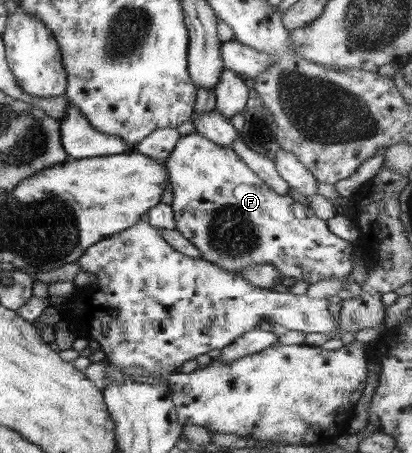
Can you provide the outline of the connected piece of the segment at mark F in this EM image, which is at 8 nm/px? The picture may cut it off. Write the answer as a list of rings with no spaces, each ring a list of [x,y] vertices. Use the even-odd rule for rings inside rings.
[[[197,132],[192,134],[182,135],[169,154],[167,160],[164,161],[168,170],[168,182],[172,187],[173,208],[176,224],[176,229],[179,230],[197,249],[202,253],[202,258],[216,263],[220,268],[225,268],[227,271],[240,274],[240,271],[250,265],[271,265],[281,272],[281,275],[293,277],[296,281],[307,281],[307,283],[317,283],[324,279],[336,277],[348,277],[351,274],[354,265],[353,248],[355,243],[349,243],[346,240],[339,238],[335,233],[332,233],[327,227],[327,222],[319,219],[314,214],[314,211],[308,205],[297,202],[290,194],[279,195],[273,188],[270,188],[241,158],[234,152],[233,148],[223,147],[221,144],[213,143],[213,140],[207,139],[204,135],[199,135]]]

